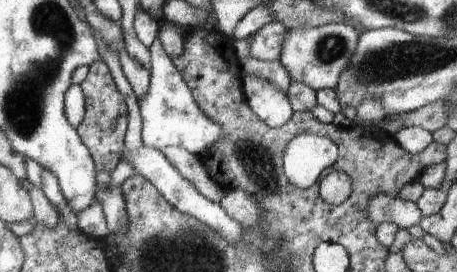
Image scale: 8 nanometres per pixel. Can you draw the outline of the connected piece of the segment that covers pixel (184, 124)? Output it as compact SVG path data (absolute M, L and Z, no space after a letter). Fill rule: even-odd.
M155 49L150 57L149 89L145 97L137 102L143 123L142 145L157 151L161 151L163 147L182 147L193 155L201 156L209 145L225 139L225 131L203 113L165 51Z

